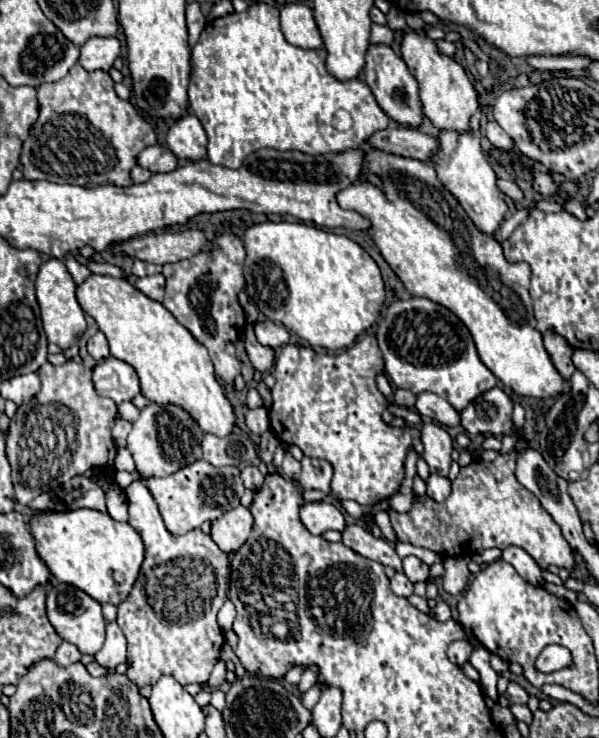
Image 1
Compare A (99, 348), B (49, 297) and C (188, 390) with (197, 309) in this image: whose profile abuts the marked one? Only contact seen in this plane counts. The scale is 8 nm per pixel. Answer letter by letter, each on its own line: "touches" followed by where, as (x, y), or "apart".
A: apart
B: apart
C: touches (193, 337)

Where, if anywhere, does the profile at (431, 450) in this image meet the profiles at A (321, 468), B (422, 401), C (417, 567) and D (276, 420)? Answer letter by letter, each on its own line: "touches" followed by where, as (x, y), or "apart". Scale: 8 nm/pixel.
A: apart
B: touches (438, 424)
C: apart
D: touches (421, 441)

